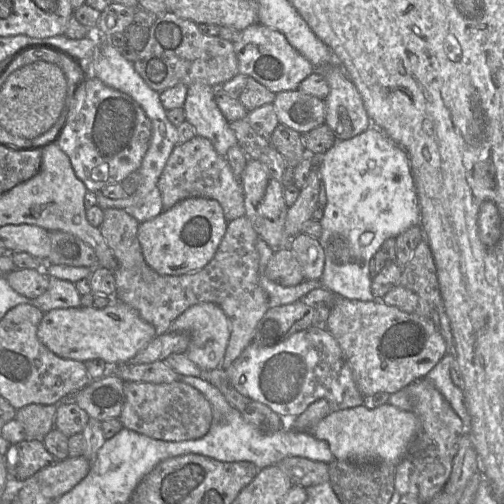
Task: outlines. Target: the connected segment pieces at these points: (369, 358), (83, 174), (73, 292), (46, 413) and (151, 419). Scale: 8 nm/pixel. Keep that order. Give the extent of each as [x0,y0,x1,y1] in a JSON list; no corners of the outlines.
[[322,296,447,397],[53,76,151,192],[32,277,81,313],[15,404,57,441],[120,380,213,441]]

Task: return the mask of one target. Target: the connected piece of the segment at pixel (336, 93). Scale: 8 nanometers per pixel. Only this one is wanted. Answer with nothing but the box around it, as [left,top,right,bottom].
[322,66,370,140]

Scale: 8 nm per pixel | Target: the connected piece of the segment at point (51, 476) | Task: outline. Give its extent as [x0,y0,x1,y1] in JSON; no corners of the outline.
[36,456,91,501]

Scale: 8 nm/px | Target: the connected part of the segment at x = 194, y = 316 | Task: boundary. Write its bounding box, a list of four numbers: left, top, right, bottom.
[169,302,231,370]

